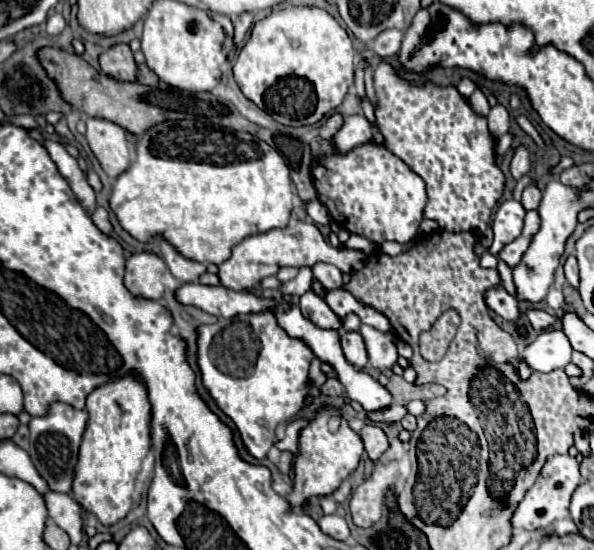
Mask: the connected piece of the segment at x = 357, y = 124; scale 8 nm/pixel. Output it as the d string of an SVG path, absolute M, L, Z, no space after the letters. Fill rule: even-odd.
M354 114L354 116L346 116L344 126L334 136L334 144L336 144L338 152L346 154L354 146L360 146L360 144L366 144L368 140L372 140L374 134L376 134L376 126L372 122L368 122L364 114Z

